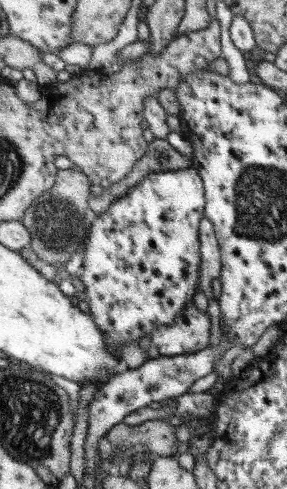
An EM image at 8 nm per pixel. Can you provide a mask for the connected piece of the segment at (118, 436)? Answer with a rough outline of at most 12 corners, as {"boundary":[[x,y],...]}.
{"boundary":[[165,418],[106,435],[113,446],[142,444],[153,456],[178,453],[176,426]]}

